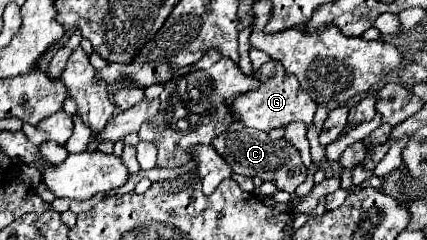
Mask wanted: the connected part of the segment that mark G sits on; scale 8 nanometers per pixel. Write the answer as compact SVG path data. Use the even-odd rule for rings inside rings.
M268 61L256 71L256 77L260 81L260 89L252 91L248 97L246 95L238 97L234 101L234 105L230 107L232 113L240 115L244 125L260 129L260 131L284 127L292 121L302 121L302 123L306 123L306 127L312 125L316 113L316 103L310 99L310 95L306 95L306 91L302 91L302 87L300 87L298 79L294 79L294 75L286 75L282 65Z

